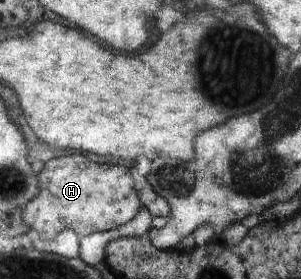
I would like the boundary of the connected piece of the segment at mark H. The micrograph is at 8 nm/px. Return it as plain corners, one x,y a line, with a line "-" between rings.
77,154
75,158
65,158
65,166
61,166
61,164
57,166
57,162
59,162
59,160
51,160
51,162
49,162
49,164
47,164
47,166
45,166
40,172
42,184
41,194
35,201
28,205
24,214
24,219
29,223
29,226
32,226
34,230
37,230
42,239
52,241
67,229
73,229
75,232
78,232
81,238
91,236
92,234
95,234
95,232
107,232
107,230
119,228
119,226
123,226
123,224
127,224
128,222
131,222
131,220
135,220
135,218
137,218
137,214
141,212
144,202
137,190
133,173
131,172
131,169
127,168
127,166
124,166
123,164
114,164
111,166
109,162
101,162
101,158
97,158
97,154

